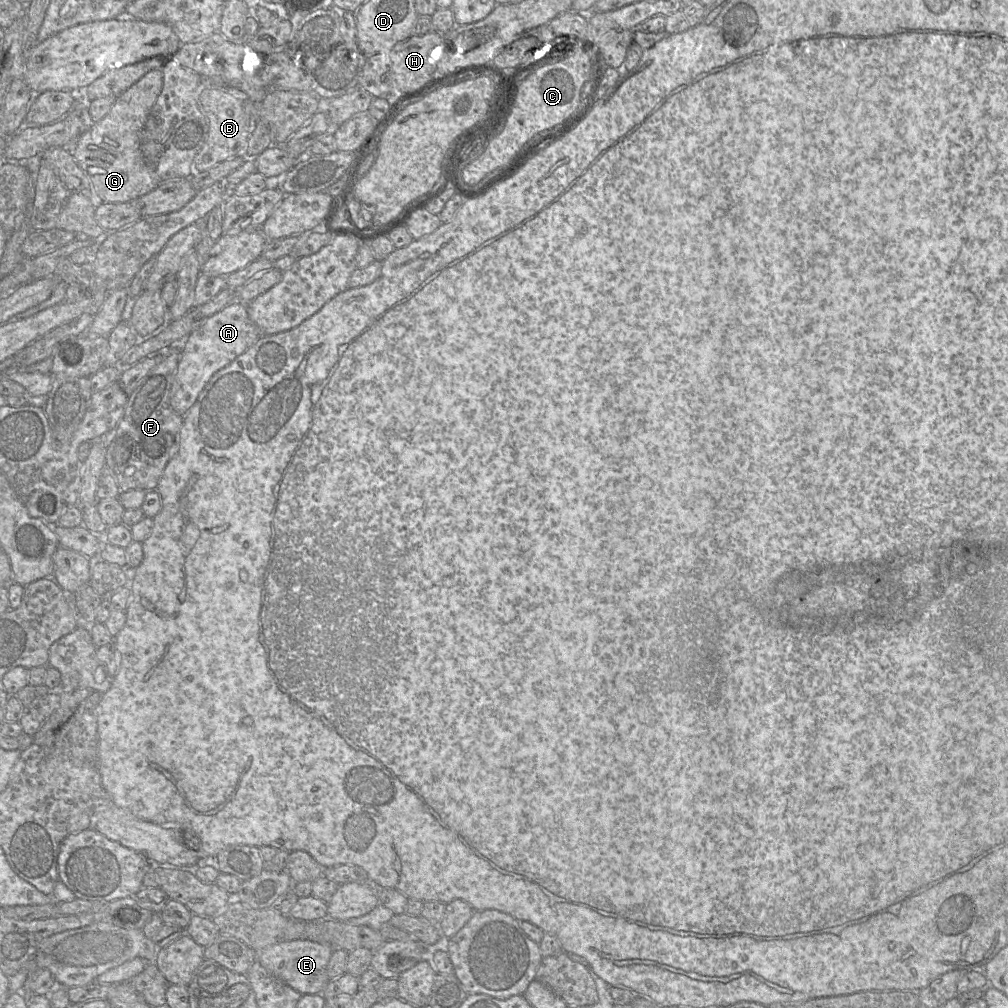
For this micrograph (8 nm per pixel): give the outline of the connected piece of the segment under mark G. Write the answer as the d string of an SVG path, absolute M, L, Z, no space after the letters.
M153 69L141 77L136 83L125 90L121 95L119 95L114 104L112 105L110 111L99 121L94 122L91 126L76 140L76 142L71 147L65 147L70 150L77 164L86 173L90 183L92 185L93 192L98 196L103 202L127 202L138 199L139 197L149 193L155 189L162 181L156 174L155 170L146 162L142 150L141 150L141 132L144 128L145 122L147 120L148 114L156 102L161 90L163 88L163 73L162 69Z

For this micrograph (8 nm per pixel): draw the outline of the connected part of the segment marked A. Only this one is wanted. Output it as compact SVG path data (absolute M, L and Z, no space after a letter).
M232 301L179 344L180 360L170 390L170 404L177 414L185 416L211 377L261 339L262 332L249 318L247 304Z

